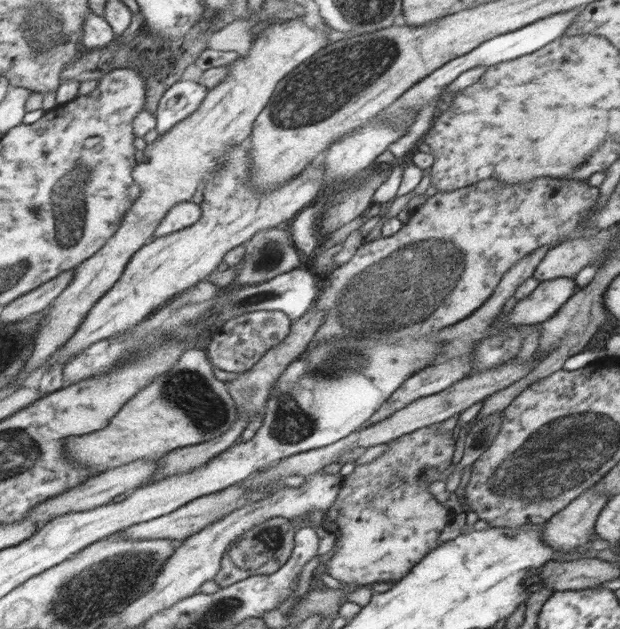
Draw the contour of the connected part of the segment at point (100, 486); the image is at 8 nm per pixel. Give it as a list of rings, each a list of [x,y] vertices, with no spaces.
[[[139,459],[133,463],[122,465],[89,477],[89,479],[84,481],[81,485],[67,490],[65,494],[55,495],[54,498],[47,499],[41,505],[31,510],[25,518],[34,520],[34,523],[37,523],[37,521],[45,521],[45,523],[47,523],[69,512],[85,511],[99,507],[100,505],[105,505],[120,494],[126,494],[131,489],[135,490],[142,487],[142,483],[147,481],[156,472],[157,468],[160,468],[160,465],[158,465],[159,460],[160,459]]]

